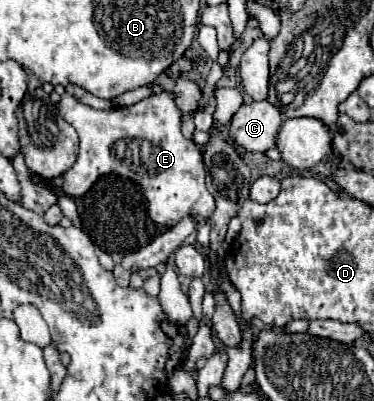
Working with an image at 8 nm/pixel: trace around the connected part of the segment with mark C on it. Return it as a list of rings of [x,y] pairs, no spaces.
[[[268,100],[250,102],[240,106],[232,116],[228,136],[236,146],[242,146],[248,152],[266,152],[268,148],[274,148],[282,122],[282,114]]]

